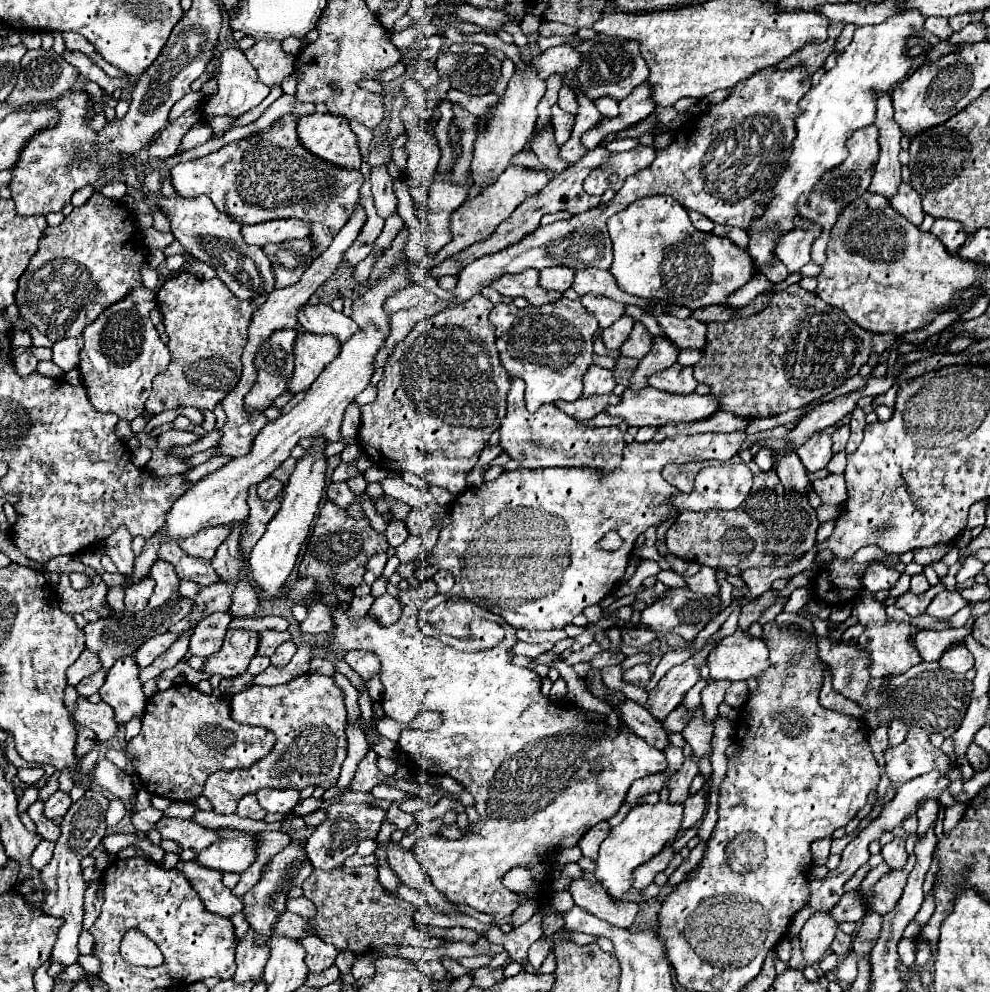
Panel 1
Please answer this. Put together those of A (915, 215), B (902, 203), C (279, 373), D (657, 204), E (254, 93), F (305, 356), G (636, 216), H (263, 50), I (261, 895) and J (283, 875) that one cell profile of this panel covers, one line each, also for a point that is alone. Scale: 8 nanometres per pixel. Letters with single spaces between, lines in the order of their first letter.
A B
C
D G
E
F
H
I J

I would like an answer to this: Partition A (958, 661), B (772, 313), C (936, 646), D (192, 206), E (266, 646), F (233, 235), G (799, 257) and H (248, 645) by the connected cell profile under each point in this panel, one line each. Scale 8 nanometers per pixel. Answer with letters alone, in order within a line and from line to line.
A
B
C
D F
E
G
H

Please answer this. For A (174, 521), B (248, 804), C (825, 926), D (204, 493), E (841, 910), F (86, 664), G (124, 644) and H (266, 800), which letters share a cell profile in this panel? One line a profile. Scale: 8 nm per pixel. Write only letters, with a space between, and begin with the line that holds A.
A D
B
C
E
F
G
H

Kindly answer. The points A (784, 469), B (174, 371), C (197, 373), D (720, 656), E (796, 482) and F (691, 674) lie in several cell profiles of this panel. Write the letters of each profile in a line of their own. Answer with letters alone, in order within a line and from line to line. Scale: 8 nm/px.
A E
B C
D
F

